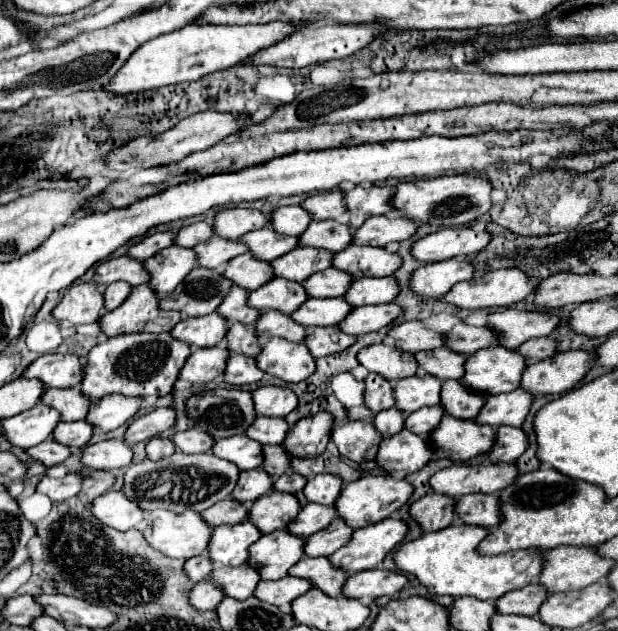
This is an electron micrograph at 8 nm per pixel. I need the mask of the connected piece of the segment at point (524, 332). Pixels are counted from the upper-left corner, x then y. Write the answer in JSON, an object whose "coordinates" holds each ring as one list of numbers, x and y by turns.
{"coordinates":[[507,308,503,312,491,312,487,316,487,328,493,330,497,334,497,344,509,350,517,350,523,342,531,340,531,338,541,338,541,336,549,336,553,334,553,328,559,324,557,316,545,314,545,312,523,312,523,310,515,310,515,308]]}

